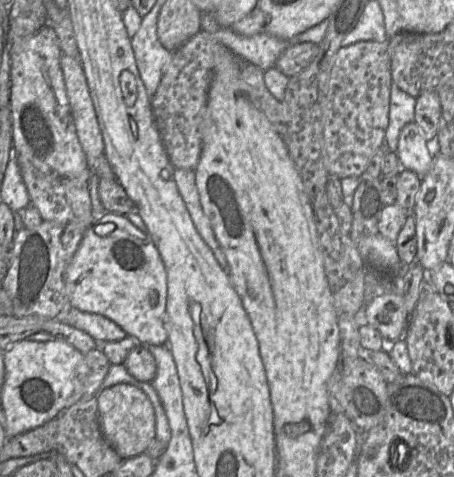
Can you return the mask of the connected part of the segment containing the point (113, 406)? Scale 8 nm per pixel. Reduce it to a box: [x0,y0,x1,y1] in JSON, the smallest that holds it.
[97,383,156,460]

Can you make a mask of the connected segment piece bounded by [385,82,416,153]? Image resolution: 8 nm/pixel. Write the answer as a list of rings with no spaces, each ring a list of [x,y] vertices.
[[[391,82],[389,123],[386,129],[385,140],[389,150],[397,151],[399,134],[403,127],[414,122],[416,99],[402,91],[395,83]]]

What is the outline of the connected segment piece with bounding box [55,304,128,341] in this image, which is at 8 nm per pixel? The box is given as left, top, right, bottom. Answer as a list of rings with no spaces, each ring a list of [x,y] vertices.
[[[70,304],[55,319],[86,332],[96,341],[118,341],[128,336],[119,325],[106,317],[83,312]]]

